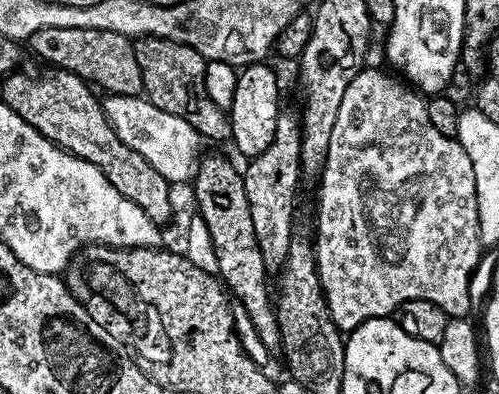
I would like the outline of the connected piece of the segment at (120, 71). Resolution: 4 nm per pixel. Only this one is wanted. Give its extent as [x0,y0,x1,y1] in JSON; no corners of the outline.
[28,27,142,97]

